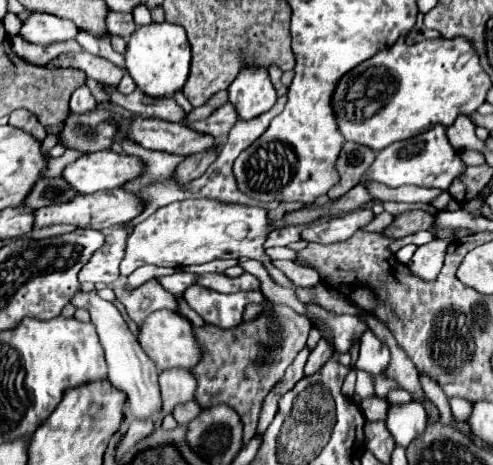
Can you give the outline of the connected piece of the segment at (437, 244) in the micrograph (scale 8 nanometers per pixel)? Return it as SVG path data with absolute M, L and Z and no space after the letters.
M433 239L431 243L425 243L425 245L417 247L415 255L407 263L411 273L419 275L419 277L423 277L427 281L435 279L437 273L443 267L447 245L449 245L449 241L445 241L445 239Z

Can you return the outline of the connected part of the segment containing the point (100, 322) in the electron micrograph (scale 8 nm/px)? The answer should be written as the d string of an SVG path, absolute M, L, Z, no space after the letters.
M77 291L71 297L71 305L77 309L87 309L91 315L93 325L97 327L99 339L103 343L105 349L105 359L109 365L109 381L121 389L129 403L131 403L131 413L137 419L145 419L151 417L157 409L161 409L161 393L159 393L159 385L157 385L157 365L153 365L153 361L149 361L149 357L145 357L145 351L141 349L141 345L137 345L137 337L129 331L125 319L121 317L121 313L117 311L117 307L109 301L103 301L97 291Z

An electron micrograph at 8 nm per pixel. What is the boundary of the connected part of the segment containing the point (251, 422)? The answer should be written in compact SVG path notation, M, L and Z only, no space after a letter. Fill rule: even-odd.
M275 305L273 313L261 311L253 321L243 321L233 329L217 329L217 325L209 323L197 327L195 335L203 345L203 359L191 371L199 381L199 387L195 391L195 401L201 403L201 407L213 407L225 403L231 409L235 409L245 425L243 441L247 443L257 431L257 421L265 395L273 389L273 385L277 385L277 381L281 381L285 369L305 347L311 327L313 325L307 317L293 313L293 309L285 305ZM273 321L281 325L283 333L281 341L273 337L271 331Z

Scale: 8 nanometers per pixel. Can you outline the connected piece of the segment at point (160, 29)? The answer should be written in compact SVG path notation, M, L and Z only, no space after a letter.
M167 21L137 27L127 41L125 61L127 73L133 77L133 81L143 93L151 97L163 97L179 91L189 75L191 61L191 45L187 41L185 29L181 29L181 25L173 25Z

